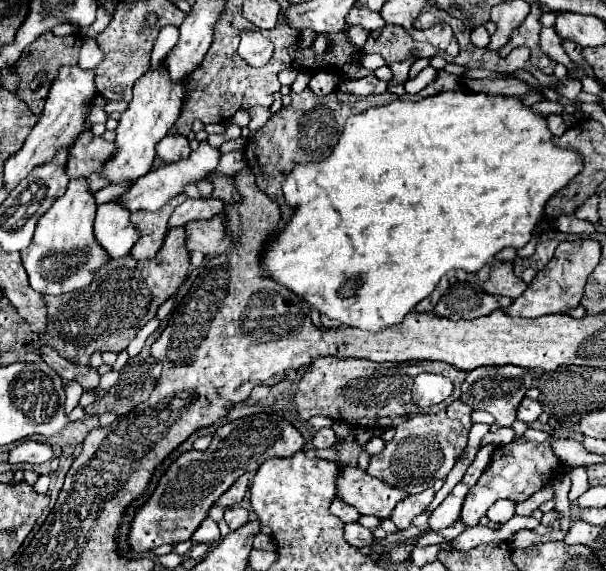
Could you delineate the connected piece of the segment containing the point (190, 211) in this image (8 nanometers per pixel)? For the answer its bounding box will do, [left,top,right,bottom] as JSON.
[169,199,227,229]

